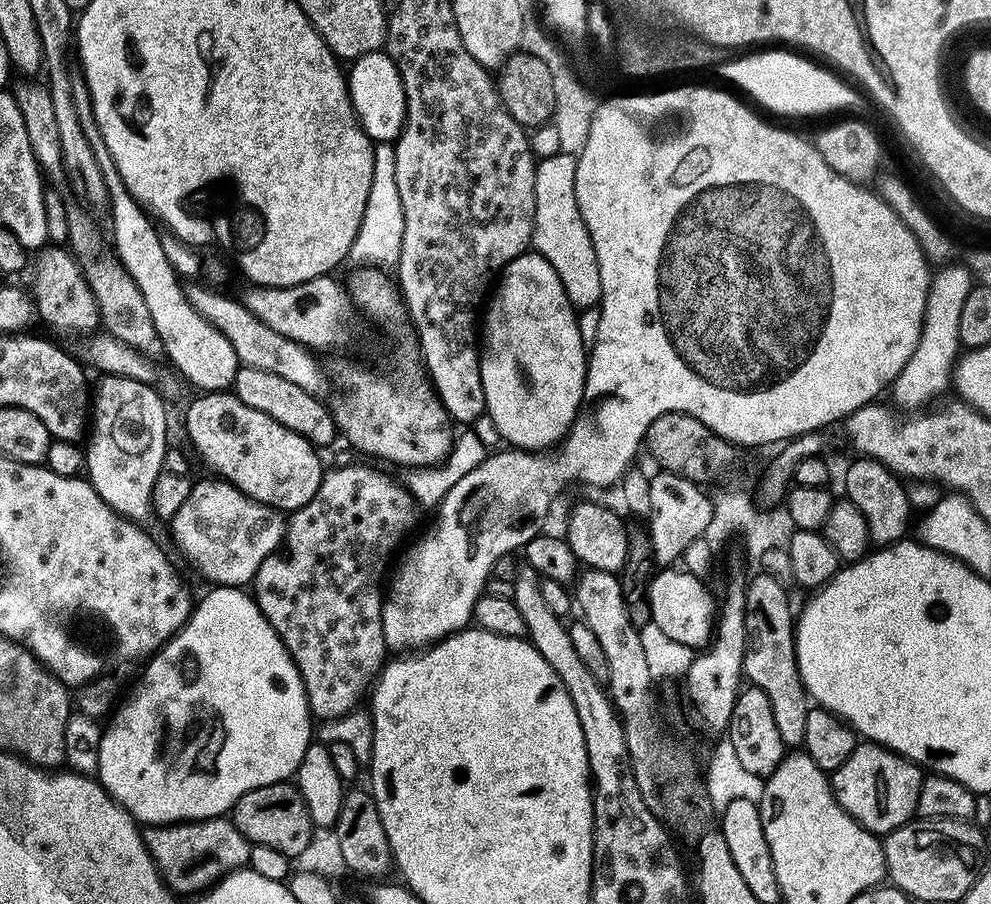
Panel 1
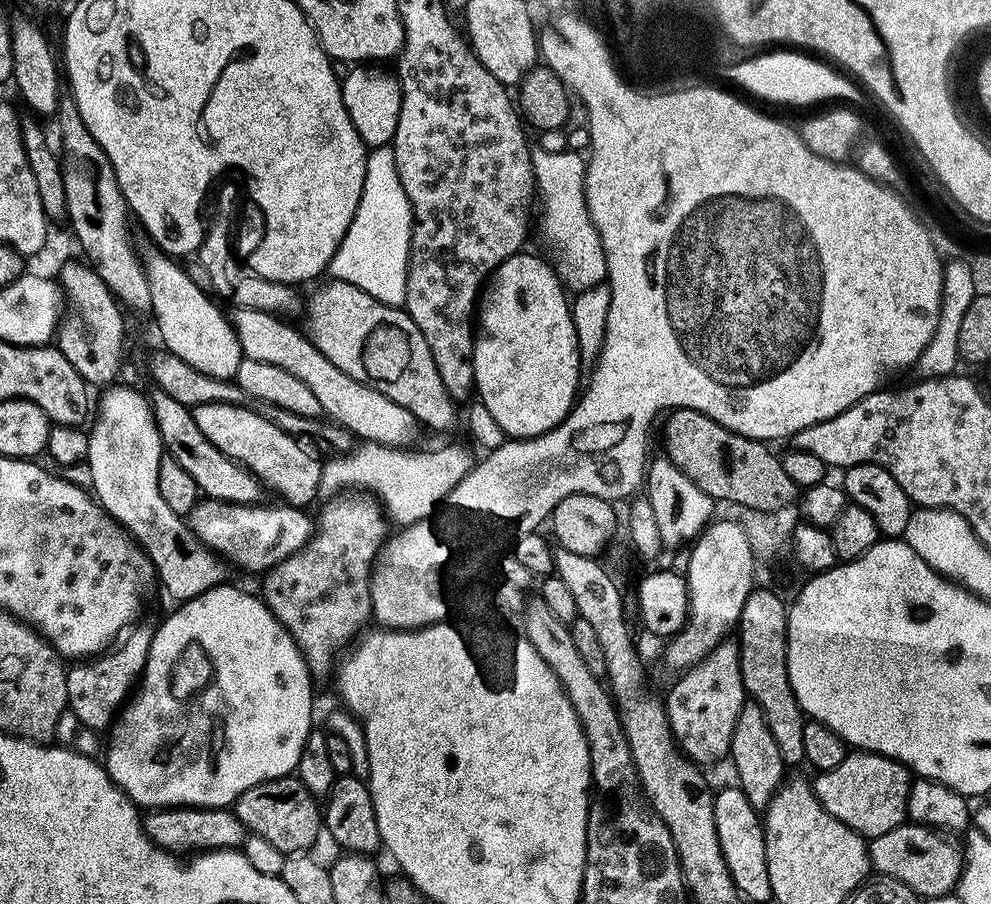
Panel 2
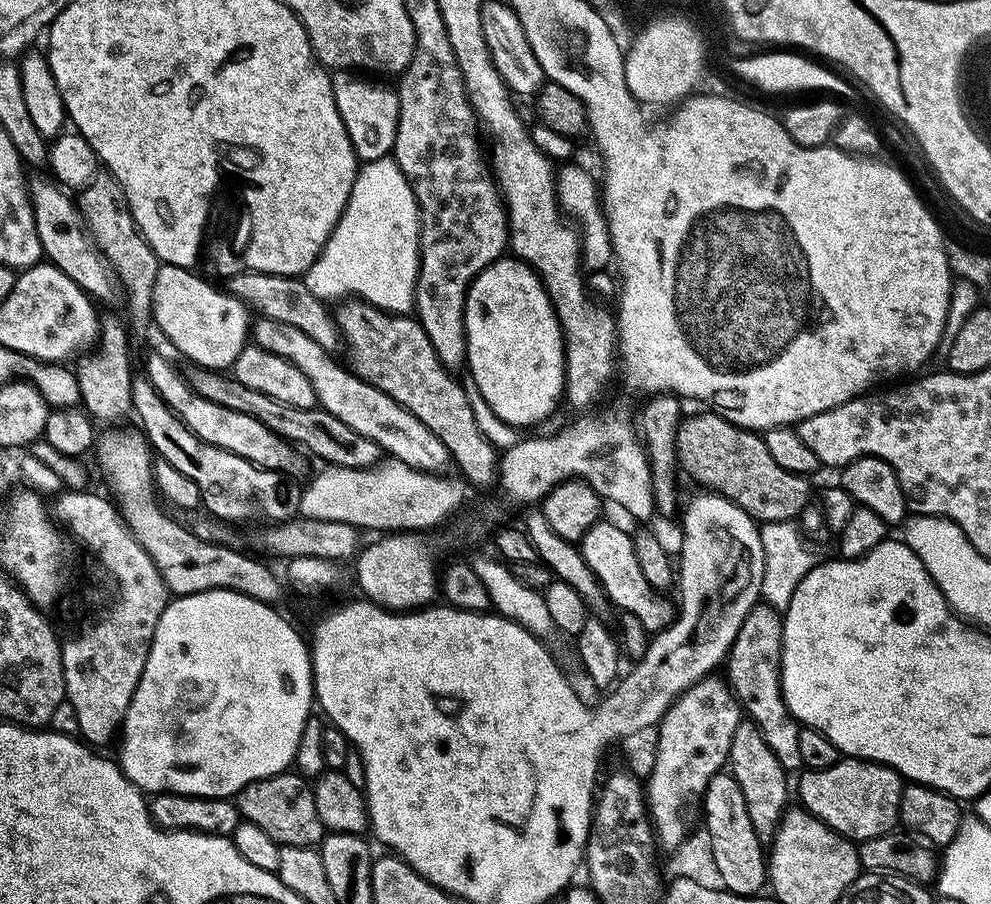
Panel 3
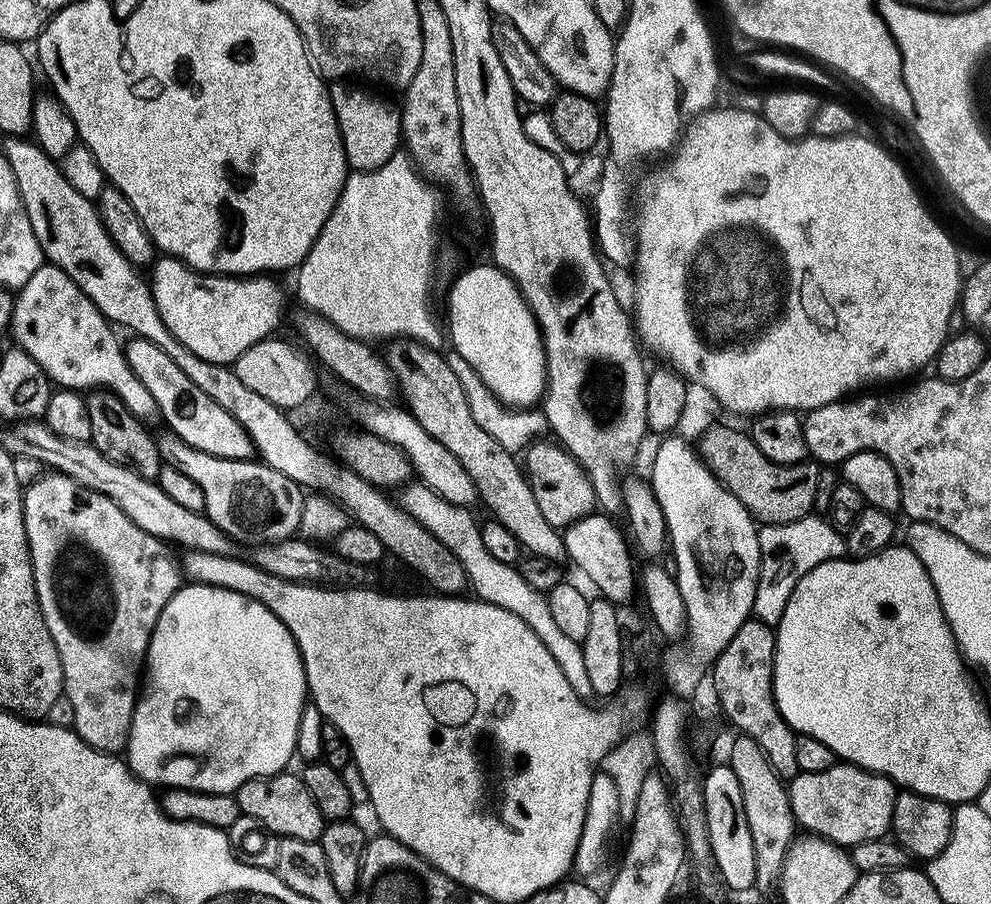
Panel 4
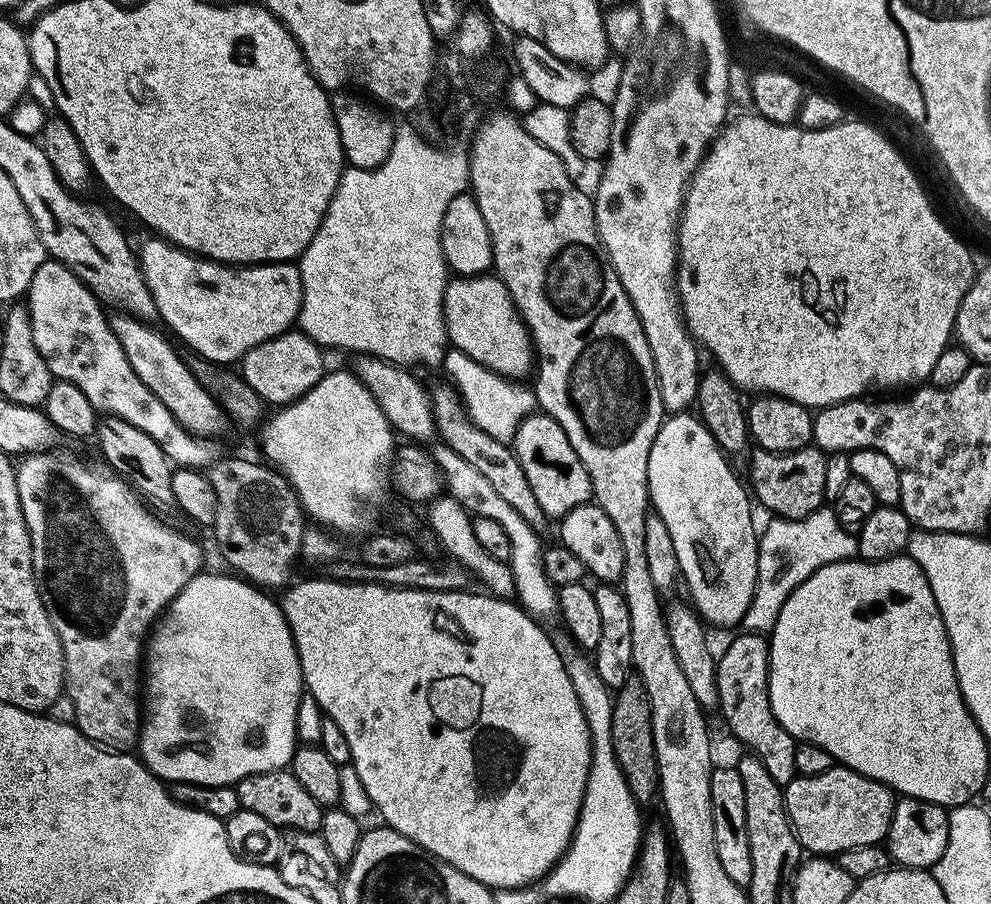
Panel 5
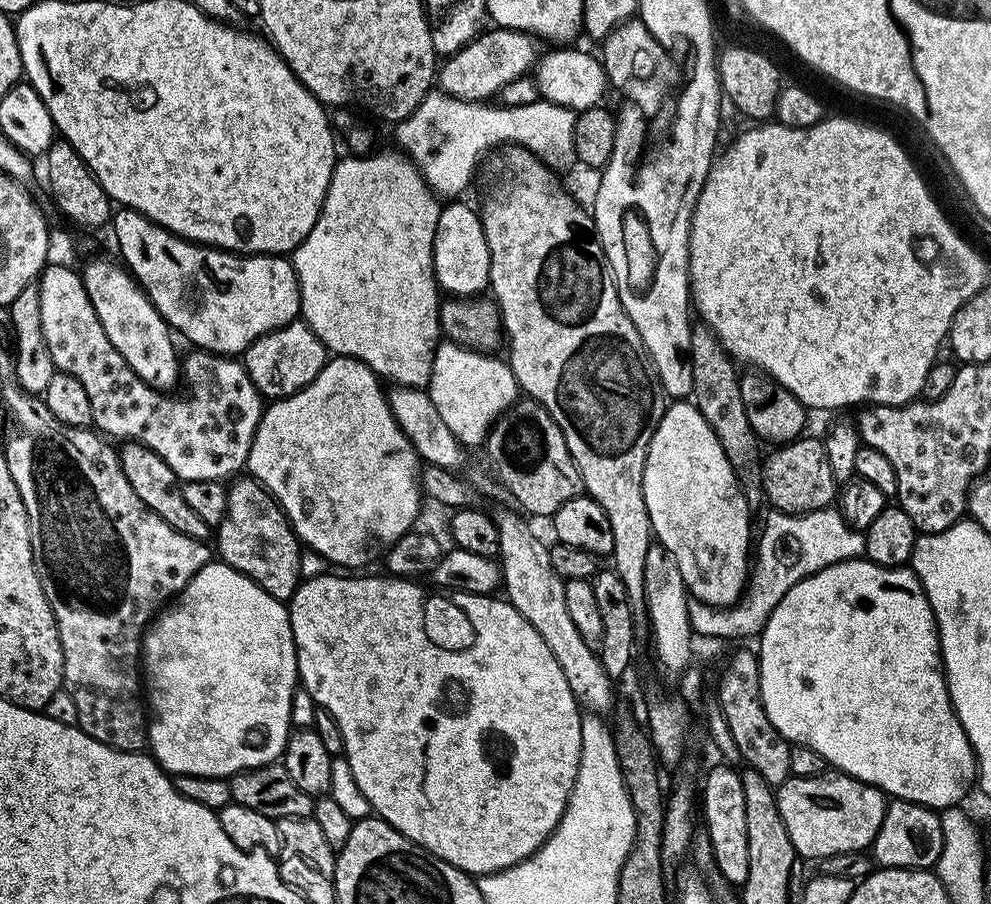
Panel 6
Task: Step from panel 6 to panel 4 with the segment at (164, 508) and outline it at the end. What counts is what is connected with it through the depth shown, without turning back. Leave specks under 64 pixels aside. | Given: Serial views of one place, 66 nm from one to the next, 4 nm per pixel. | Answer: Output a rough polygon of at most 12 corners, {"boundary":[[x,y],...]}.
{"boundary":[[113,392],[87,393],[91,443],[156,480],[160,445]]}

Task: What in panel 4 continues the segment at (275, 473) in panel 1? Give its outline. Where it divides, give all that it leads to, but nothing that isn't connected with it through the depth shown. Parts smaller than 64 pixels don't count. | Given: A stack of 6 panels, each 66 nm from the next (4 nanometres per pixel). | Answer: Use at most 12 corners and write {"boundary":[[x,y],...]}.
{"boundary":[[127,341],[129,366],[165,425],[190,447],[257,455],[248,431],[154,342]]}

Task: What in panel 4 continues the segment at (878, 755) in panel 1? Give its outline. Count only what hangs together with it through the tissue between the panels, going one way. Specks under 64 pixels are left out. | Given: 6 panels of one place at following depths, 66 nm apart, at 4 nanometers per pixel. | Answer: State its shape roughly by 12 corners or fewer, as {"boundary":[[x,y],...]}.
{"boundary":[[838,762],[786,787],[805,833],[841,846],[891,833],[898,788]]}

